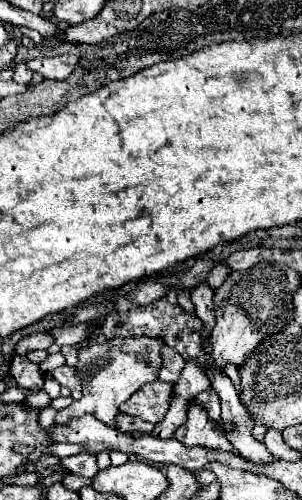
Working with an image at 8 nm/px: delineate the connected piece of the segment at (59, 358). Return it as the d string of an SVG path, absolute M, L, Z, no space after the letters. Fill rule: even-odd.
M50 354L42 364L40 364L40 368L42 368L42 372L46 374L46 376L50 376L52 374L52 370L56 370L56 368L60 368L64 364L64 356L62 354Z

